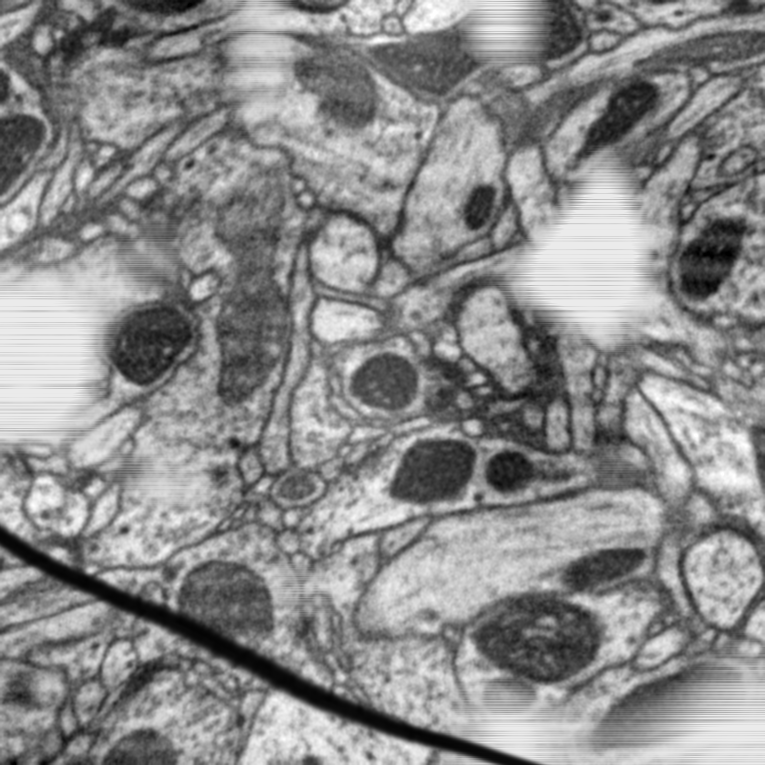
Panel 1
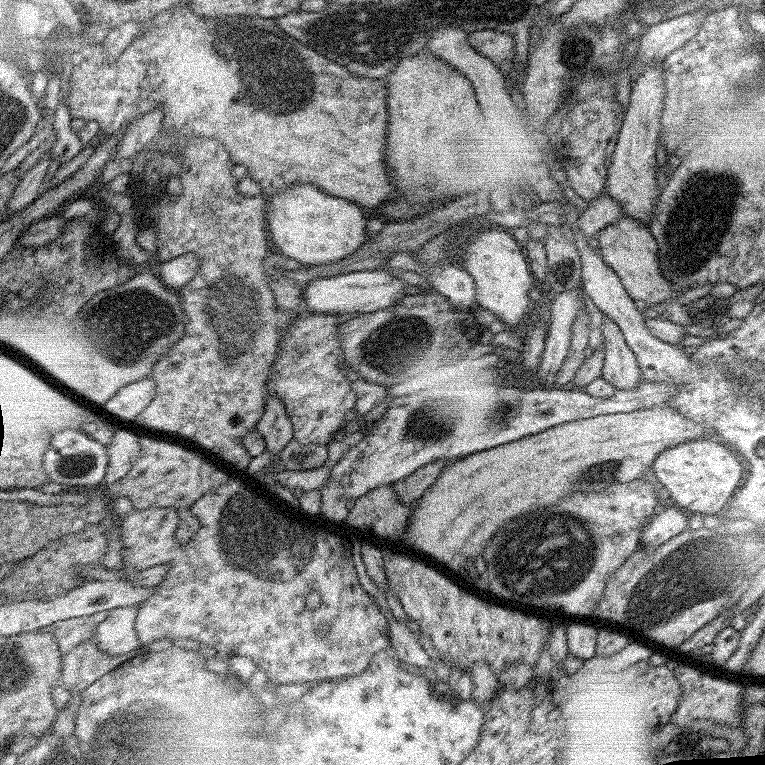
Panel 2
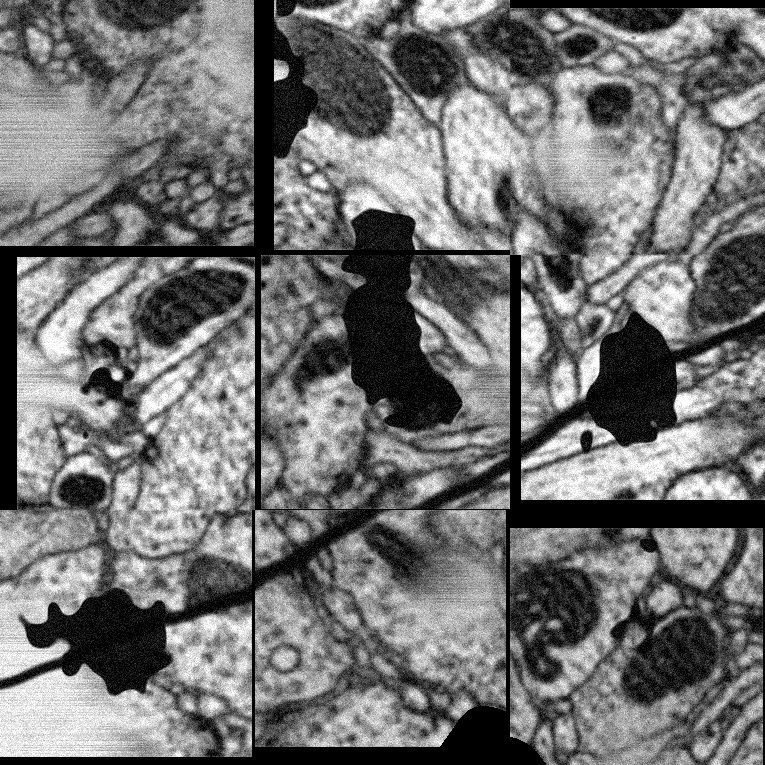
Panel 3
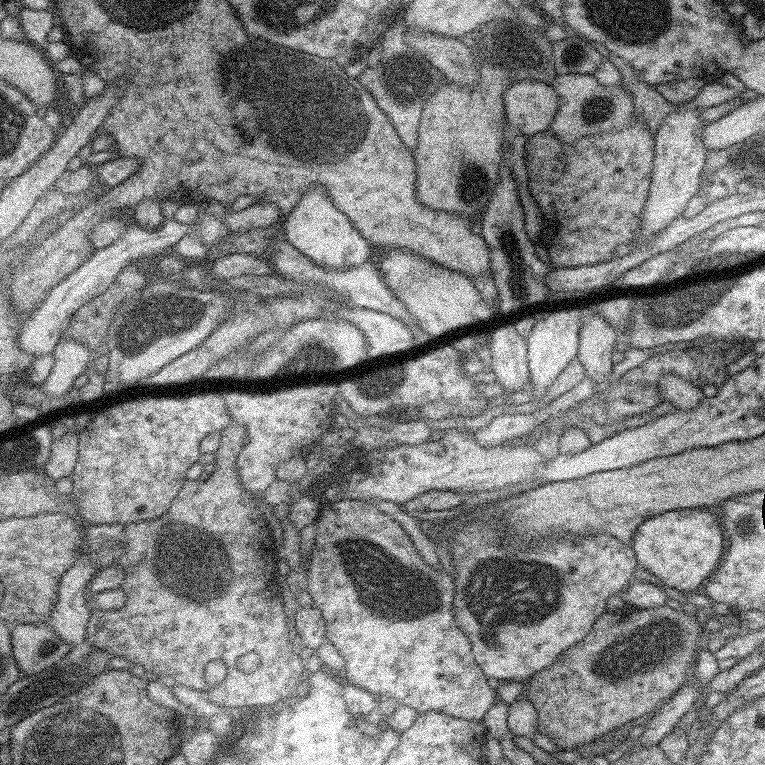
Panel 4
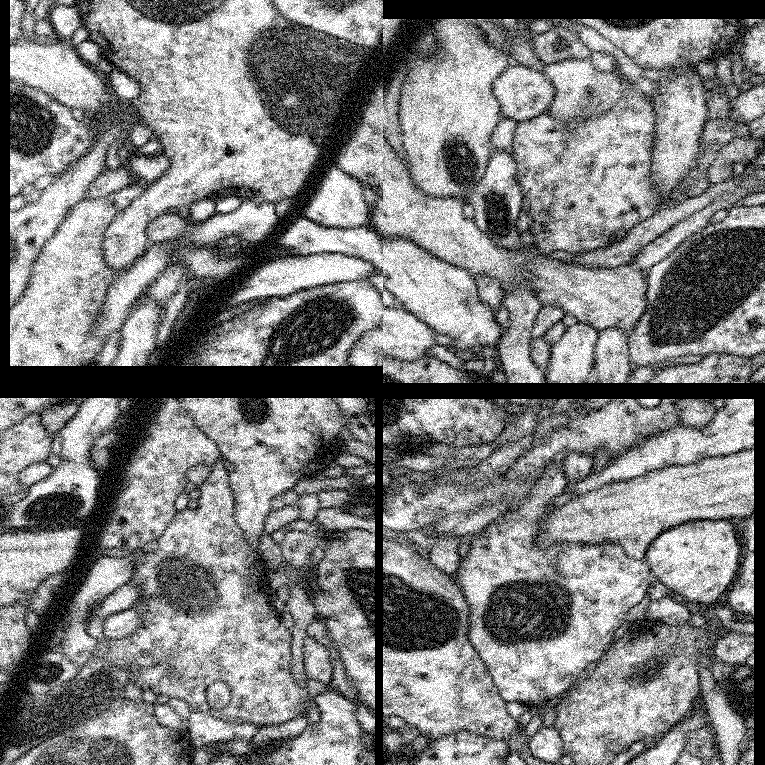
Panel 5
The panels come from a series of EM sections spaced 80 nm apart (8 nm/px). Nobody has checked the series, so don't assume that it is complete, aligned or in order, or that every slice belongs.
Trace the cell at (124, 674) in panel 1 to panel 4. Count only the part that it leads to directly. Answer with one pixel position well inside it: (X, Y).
(72, 616)

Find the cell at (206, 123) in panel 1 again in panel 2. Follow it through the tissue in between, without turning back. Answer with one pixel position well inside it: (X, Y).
(140, 135)

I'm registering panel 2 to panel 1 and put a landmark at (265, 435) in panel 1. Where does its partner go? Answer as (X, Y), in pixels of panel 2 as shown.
(266, 409)

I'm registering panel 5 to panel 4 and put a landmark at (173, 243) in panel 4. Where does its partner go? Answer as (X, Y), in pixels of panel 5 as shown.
(222, 234)

